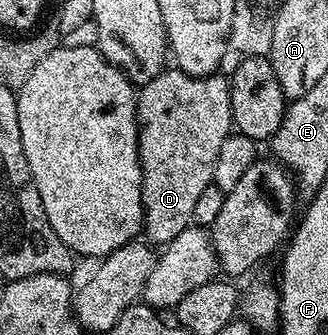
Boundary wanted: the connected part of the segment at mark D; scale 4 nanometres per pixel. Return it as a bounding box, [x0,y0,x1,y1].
[137,69,234,245]

